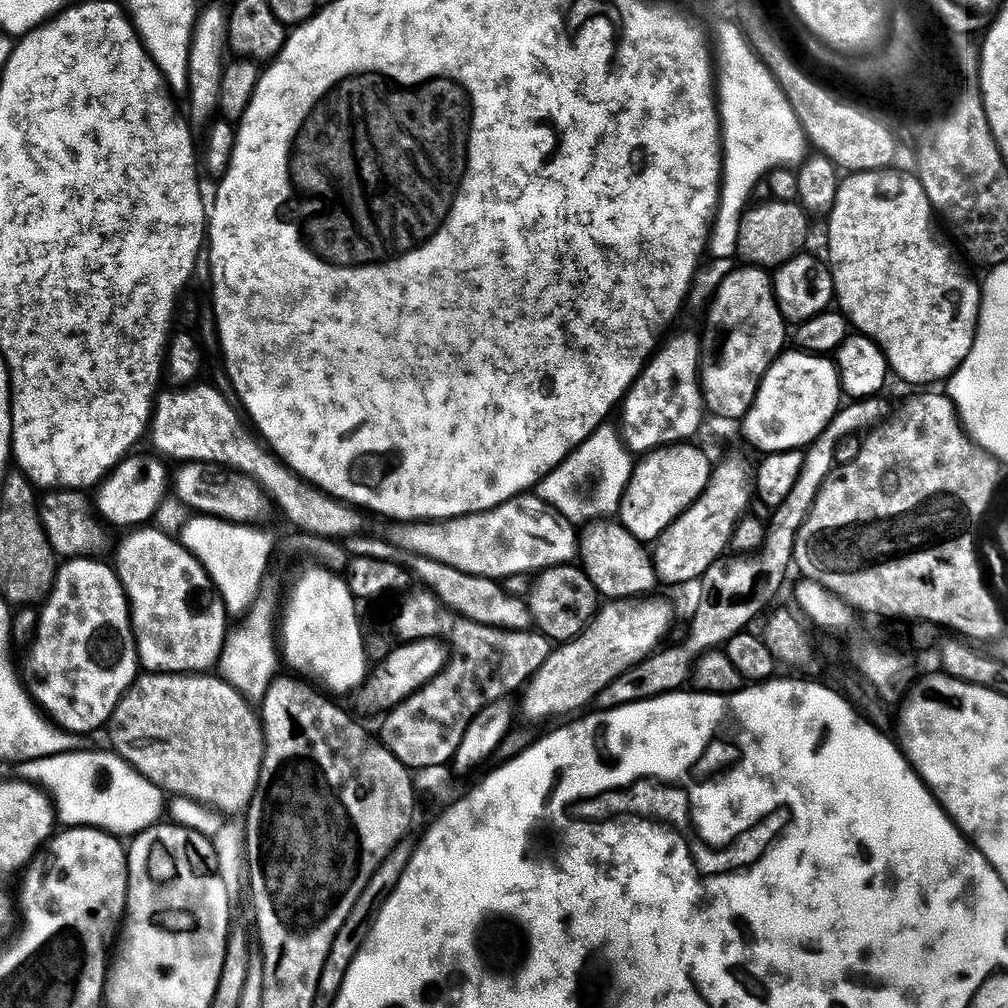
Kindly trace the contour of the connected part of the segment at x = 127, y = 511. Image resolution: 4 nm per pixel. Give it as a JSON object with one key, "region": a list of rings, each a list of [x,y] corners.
{"region":[[[129,455],[120,461],[106,479],[99,485],[94,496],[94,508],[101,521],[109,525],[117,524],[123,530],[132,530],[137,526],[144,526],[148,520],[160,508],[160,503],[164,500],[164,491],[170,488],[170,468],[163,459],[152,456]]]}

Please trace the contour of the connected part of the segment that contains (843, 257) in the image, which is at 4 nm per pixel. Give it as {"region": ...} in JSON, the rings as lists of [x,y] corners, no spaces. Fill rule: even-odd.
{"region":[[[885,170],[882,172],[857,172],[855,174],[849,175],[847,179],[841,183],[840,189],[838,190],[838,198],[834,202],[830,215],[827,217],[828,220],[828,256],[826,255],[827,263],[830,265],[832,270],[832,277],[834,278],[834,290],[836,291],[835,303],[838,305],[839,311],[843,312],[848,318],[848,323],[859,335],[869,336],[872,341],[874,341],[879,348],[882,350],[882,354],[886,354],[888,359],[888,367],[900,380],[905,380],[908,384],[928,384],[924,386],[936,386],[936,384],[941,380],[941,382],[947,381],[949,378],[955,374],[958,369],[962,366],[962,362],[966,362],[966,354],[970,354],[970,346],[974,346],[974,338],[976,337],[976,327],[980,321],[980,293],[982,291],[981,285],[976,284],[967,276],[966,273],[960,269],[960,264],[958,261],[952,257],[952,252],[943,244],[942,241],[936,237],[936,228],[932,225],[932,216],[934,220],[934,209],[930,198],[926,194],[926,190],[922,186],[922,182],[915,175],[909,174],[909,176],[903,176],[902,173],[896,172],[897,170]]]}

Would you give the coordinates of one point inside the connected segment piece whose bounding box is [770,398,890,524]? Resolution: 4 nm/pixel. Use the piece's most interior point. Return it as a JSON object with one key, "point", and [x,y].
{"point":[855,418]}

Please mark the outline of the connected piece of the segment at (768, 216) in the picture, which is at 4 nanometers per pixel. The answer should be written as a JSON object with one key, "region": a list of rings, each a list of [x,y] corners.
{"region":[[[768,198],[765,204],[749,207],[744,213],[738,230],[738,250],[736,256],[745,265],[755,266],[765,270],[781,268],[795,256],[801,255],[808,244],[809,213],[804,211],[804,205],[791,200]]]}

